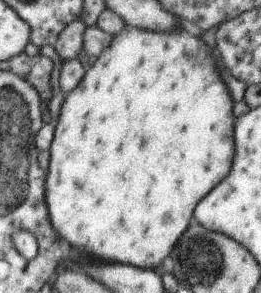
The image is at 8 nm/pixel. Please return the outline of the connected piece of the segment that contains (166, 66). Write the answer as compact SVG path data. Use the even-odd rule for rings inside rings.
M181 24L171 31L151 31L125 25L120 32L113 35L111 45L97 56L96 62L84 73L78 86L71 93L64 94L53 141L49 148L51 157L45 184L45 201L51 225L66 248L74 247L81 257L88 257L93 261L112 261L152 270L155 270L172 252L178 239L188 228L198 202L214 186L218 186L232 168L232 158L234 158L232 96L216 68L216 58L214 58L216 52L217 48L213 50L199 36L188 33Z

